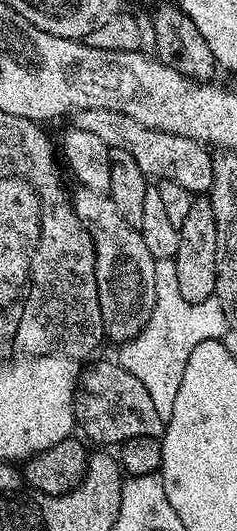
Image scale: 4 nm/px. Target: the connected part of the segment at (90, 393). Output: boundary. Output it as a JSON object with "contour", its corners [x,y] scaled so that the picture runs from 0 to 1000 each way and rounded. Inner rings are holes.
{"contour":[[[414,680],[376,693],[363,691],[333,712],[321,742],[312,744],[312,791],[325,806],[384,836],[414,834],[422,842],[498,842],[532,827],[557,825],[688,825],[696,787],[667,782],[637,746],[616,729],[549,699],[515,693],[502,682]]]}

